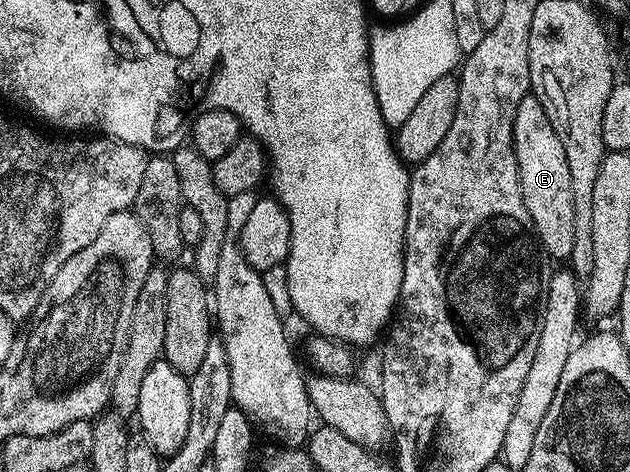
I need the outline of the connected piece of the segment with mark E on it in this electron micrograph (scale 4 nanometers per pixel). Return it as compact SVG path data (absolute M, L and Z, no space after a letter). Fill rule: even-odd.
M528 94L517 106L511 134L515 147L519 186L531 227L542 247L551 256L570 257L574 246L573 200L570 198L569 167L564 147L554 133L552 123L535 95Z

